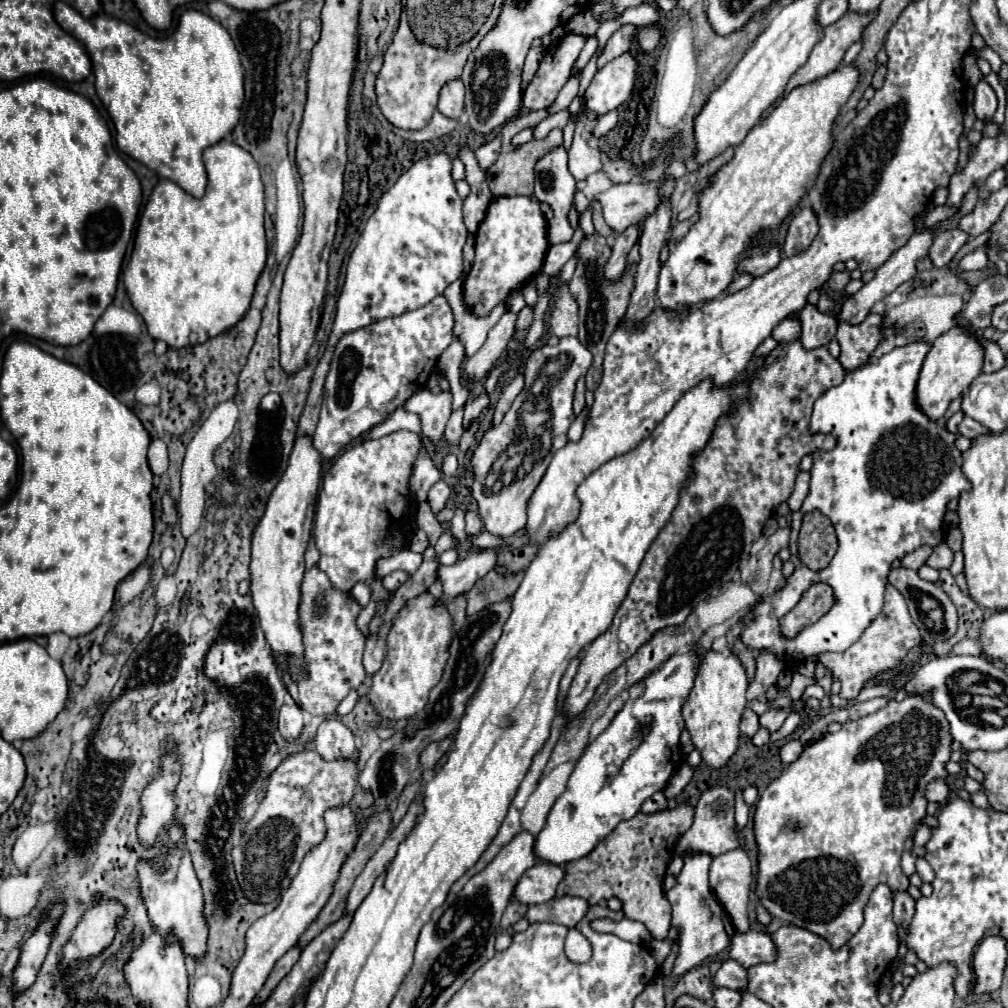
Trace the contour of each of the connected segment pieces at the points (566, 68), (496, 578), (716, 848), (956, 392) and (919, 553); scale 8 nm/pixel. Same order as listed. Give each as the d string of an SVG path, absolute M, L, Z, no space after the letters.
M568 33L546 49L532 83L522 95L522 107L546 109L556 99L558 91L568 81L572 65L576 63L584 43L586 37Z
M490 571L488 575L484 575L484 579L480 579L466 595L468 599L468 615L474 615L476 611L482 611L484 607L488 607L490 603L498 603L498 601L506 601L514 595L514 591L518 589L522 581L522 573L514 575L514 577L502 577L496 571Z
M720 785L712 787L702 793L702 797L696 805L694 825L680 837L680 841L676 845L676 855L682 855L686 849L690 849L690 851L706 851L712 857L718 857L736 847L740 847L740 843L738 843L736 821L734 821L734 793Z
M952 327L948 333L940 335L934 343L930 353L924 359L922 371L916 383L916 405L928 415L928 419L938 421L944 417L948 405L962 395L962 391L982 373L984 351L978 339L966 333L962 327Z
M918 547L916 551L904 555L902 565L910 567L910 569L920 569L924 565L924 561L930 557L930 553L932 553L932 547Z

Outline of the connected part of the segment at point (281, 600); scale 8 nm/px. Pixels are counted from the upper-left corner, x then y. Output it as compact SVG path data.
M298 435L294 441L294 449L290 453L288 467L280 483L274 487L270 501L266 505L266 513L252 537L252 563L250 563L252 599L254 607L258 609L266 641L272 647L272 651L280 657L284 671L288 667L286 657L302 653L298 603L300 603L300 583L306 571L304 551L314 523L320 473L322 473L322 459L314 447L314 439L310 435Z

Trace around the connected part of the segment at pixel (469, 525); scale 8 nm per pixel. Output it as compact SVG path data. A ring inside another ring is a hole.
M468 509L466 511L466 533L468 533L468 537L478 535L480 531L482 531L482 521L480 521L478 513L474 509Z

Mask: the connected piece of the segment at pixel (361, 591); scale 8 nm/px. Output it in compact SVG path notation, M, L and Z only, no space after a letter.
M356 583L354 589L352 589L352 597L354 597L362 607L366 607L366 603L368 603L370 597L372 597L372 589L368 587L368 583Z

